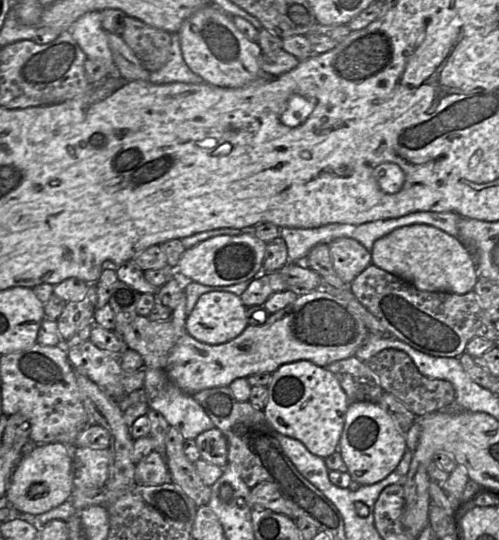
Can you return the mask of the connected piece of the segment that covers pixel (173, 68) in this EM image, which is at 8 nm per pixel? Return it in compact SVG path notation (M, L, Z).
M177 33L171 34L171 57L158 71L151 72L149 81L156 85L182 82L200 84L203 79L195 74L186 64L181 50L180 39Z

